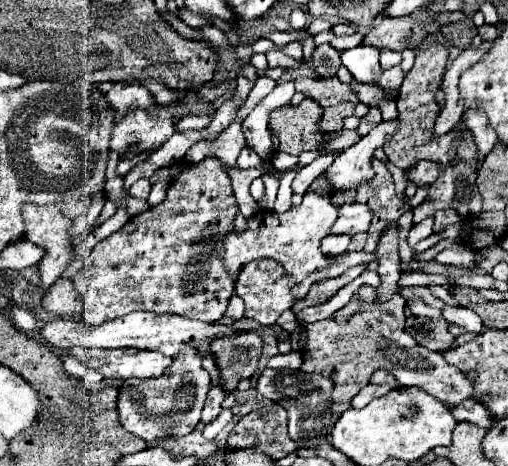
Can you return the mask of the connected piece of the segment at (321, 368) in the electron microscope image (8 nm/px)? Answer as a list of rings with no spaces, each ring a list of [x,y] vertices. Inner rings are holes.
[[[364,284],[356,290],[354,298],[360,300],[360,310],[352,314],[346,322],[338,322],[334,316],[306,324],[306,342],[302,348],[302,366],[304,372],[314,372],[334,382],[332,400],[350,402],[354,394],[360,392],[370,382],[374,370],[390,370],[398,384],[418,386],[436,396],[438,400],[460,404],[472,396],[472,384],[468,378],[454,366],[446,364],[440,352],[432,352],[414,342],[414,338],[402,328],[406,300],[400,294],[394,294],[390,300],[376,300],[376,288]]]

